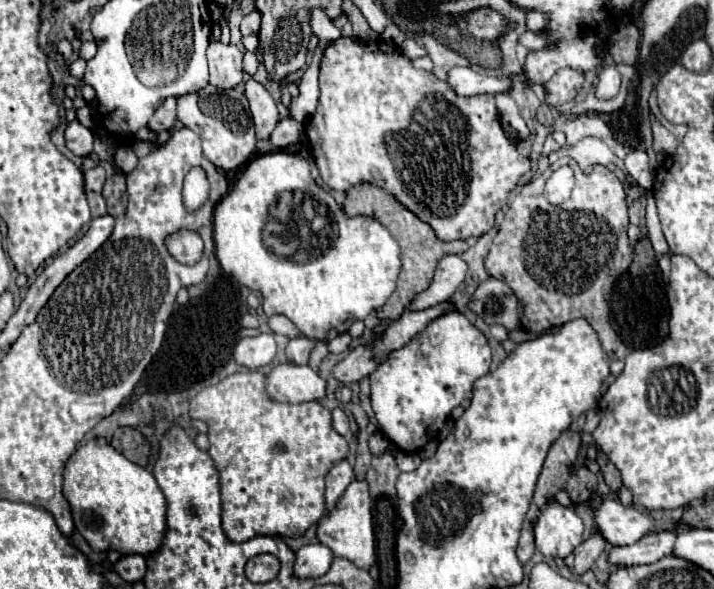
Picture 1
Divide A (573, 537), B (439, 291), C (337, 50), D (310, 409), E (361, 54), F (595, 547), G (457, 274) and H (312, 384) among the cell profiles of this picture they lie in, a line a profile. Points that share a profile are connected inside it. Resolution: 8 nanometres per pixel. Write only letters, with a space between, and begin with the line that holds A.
A
B G
C E
D
F
H

